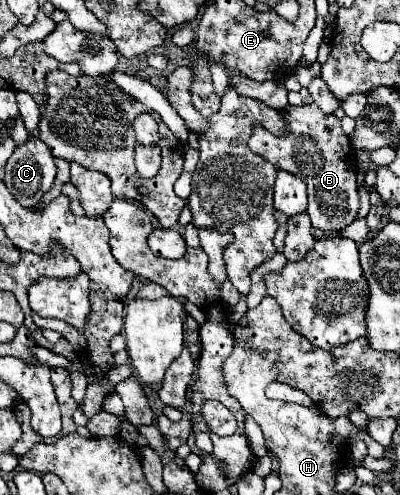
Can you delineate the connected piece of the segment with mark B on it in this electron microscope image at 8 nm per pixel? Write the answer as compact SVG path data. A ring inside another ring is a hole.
M316 104L288 106L280 110L286 124L284 136L274 136L260 122L254 124L248 148L268 160L280 170L302 178L308 186L308 216L314 228L342 230L356 220L358 212L358 184L356 184L356 158L340 120L334 114L324 114Z

